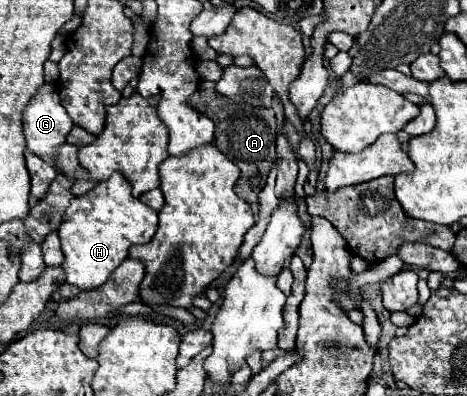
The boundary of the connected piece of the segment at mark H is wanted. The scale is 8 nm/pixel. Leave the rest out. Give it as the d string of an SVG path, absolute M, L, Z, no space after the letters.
M111 173L107 181L101 181L85 195L73 197L59 227L61 249L65 255L63 271L67 283L79 289L101 287L111 273L129 255L129 247L137 243L149 243L157 231L157 213L131 195L129 181L121 173Z

